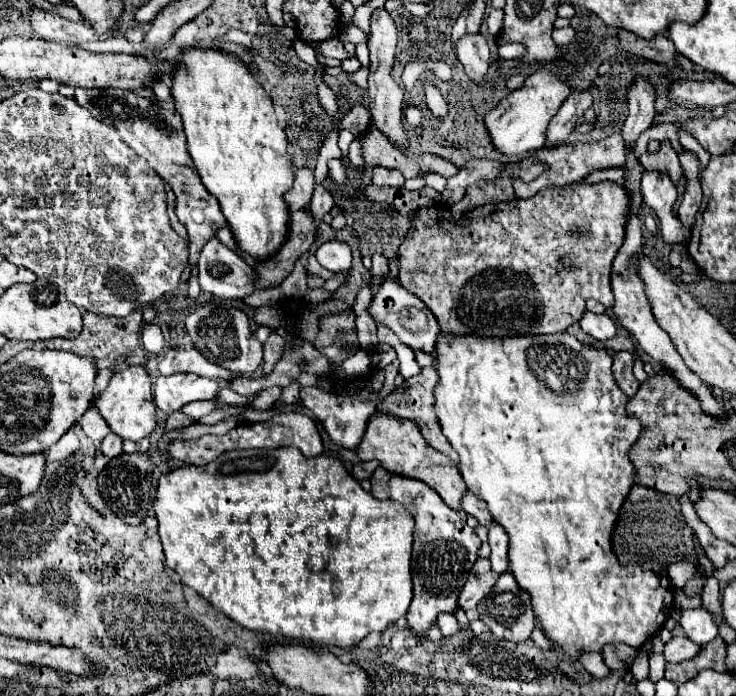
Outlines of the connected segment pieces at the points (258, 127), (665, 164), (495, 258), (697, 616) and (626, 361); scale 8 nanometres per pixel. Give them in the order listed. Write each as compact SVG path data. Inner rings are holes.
M188 48L178 72L172 78L172 98L182 116L188 138L188 152L196 164L206 190L220 202L220 210L232 230L238 250L254 262L266 262L288 240L290 206L284 194L292 188L294 166L288 154L288 136L276 118L272 98L248 74L246 66L232 54L218 50Z
M668 140L660 142L660 150L658 152L644 154L642 156L642 166L648 172L668 174L674 184L678 184L680 178L682 178L682 166L680 166L678 154L674 152L674 148Z
M598 182L598 184L572 184L572 186L550 186L542 188L536 196L528 200L508 200L498 204L484 204L470 212L464 212L462 218L454 220L450 210L438 210L436 208L448 208L448 206L426 206L412 214L412 226L408 234L404 236L404 242L400 244L398 256L400 256L400 282L406 290L416 294L436 316L442 332L446 336L482 336L482 338L512 338L512 336L534 336L534 334L556 334L564 332L570 324L576 324L582 318L586 298L594 298L602 302L606 308L614 304L614 296L610 290L610 266L612 260L618 254L618 248L624 242L624 224L626 224L626 212L628 212L628 194L620 184L614 182ZM562 258L570 260L570 268L562 264Z
M704 606L682 610L680 626L684 628L686 636L696 644L708 644L718 636L718 624L714 620L714 614L708 612Z
M616 352L614 354L614 374L616 374L616 382L620 382L620 388L624 388L624 392L632 398L632 394L638 392L640 382L636 380L634 372L632 372L632 364L634 364L634 356L630 352Z

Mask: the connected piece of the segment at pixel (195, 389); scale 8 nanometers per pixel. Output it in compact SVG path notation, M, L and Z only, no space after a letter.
M196 374L158 376L154 384L154 404L164 414L180 410L192 400L218 400L218 384Z

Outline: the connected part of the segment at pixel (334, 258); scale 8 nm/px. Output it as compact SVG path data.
M324 242L318 250L316 250L316 260L332 272L346 272L352 264L352 252L350 246L346 242Z

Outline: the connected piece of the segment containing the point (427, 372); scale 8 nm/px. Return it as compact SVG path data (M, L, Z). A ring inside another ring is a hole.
M424 368L422 374L418 376L412 376L408 378L400 388L396 388L390 396L386 396L380 404L378 404L378 412L384 412L384 414L392 414L392 416L398 416L398 418L408 418L408 420L414 420L420 430L422 430L422 436L426 438L426 442L436 448L438 452L446 454L448 458L452 458L454 462L458 462L458 454L452 450L450 442L446 440L446 436L442 434L442 428L438 424L438 416L434 412L434 388L438 384L438 372L436 368Z

